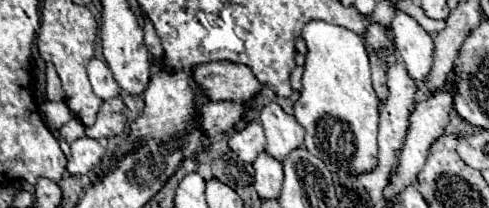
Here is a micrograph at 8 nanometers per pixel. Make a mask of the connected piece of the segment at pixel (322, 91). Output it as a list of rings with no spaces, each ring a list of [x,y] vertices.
[[[308,22],[302,38],[308,44],[302,92],[294,104],[294,116],[306,130],[304,146],[320,158],[330,172],[366,174],[378,164],[378,96],[370,80],[370,64],[364,42],[352,30]]]

